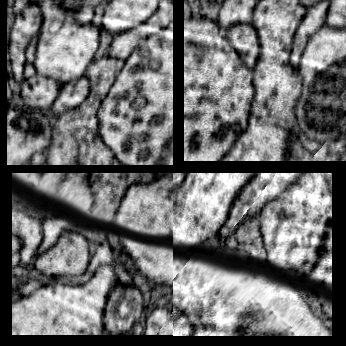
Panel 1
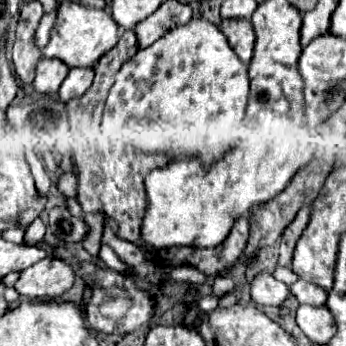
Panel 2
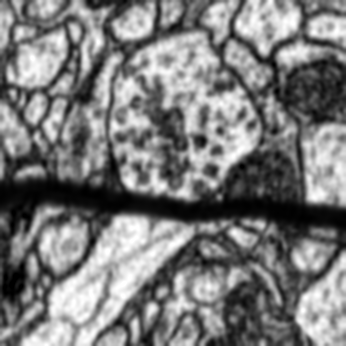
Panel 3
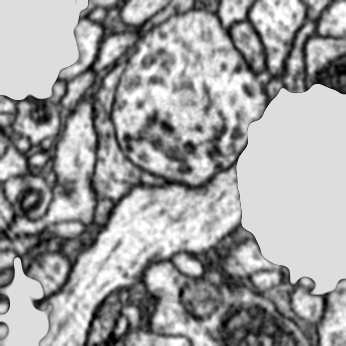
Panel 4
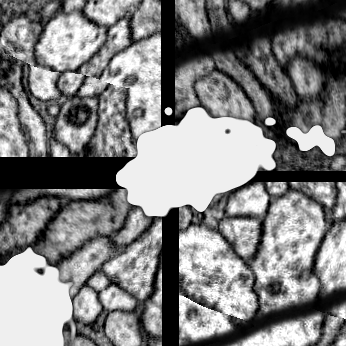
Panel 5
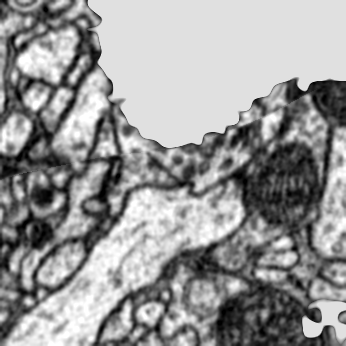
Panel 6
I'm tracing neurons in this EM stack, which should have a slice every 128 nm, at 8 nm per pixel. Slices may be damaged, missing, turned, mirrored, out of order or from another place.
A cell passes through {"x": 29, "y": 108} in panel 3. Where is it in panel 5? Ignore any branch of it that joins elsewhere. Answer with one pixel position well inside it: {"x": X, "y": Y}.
{"x": 70, "y": 82}

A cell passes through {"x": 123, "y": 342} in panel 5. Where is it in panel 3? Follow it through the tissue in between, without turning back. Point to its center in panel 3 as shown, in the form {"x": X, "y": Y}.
{"x": 307, "y": 256}

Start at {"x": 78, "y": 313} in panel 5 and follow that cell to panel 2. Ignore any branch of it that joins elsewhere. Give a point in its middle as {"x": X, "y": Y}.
{"x": 268, "y": 291}

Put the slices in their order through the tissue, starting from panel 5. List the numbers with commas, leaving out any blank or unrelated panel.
5, 2, 1, 4, 6, 3

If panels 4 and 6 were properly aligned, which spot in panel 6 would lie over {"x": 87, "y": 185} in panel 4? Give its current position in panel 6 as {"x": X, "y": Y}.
{"x": 102, "y": 180}

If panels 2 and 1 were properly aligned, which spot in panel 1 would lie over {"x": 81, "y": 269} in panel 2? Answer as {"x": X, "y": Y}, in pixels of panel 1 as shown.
{"x": 93, "y": 252}

